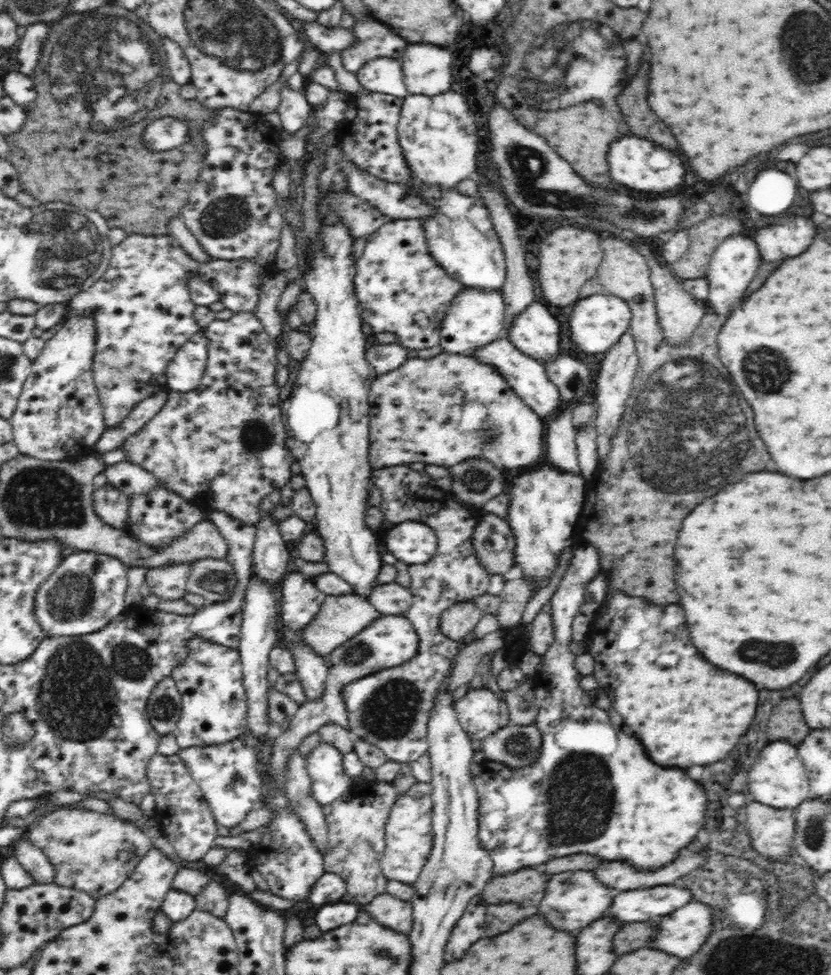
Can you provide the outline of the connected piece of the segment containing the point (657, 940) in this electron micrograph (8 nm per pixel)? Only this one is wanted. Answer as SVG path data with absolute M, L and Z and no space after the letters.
M694 900L655 922L658 930L651 946L681 959L696 954L712 934L712 910Z

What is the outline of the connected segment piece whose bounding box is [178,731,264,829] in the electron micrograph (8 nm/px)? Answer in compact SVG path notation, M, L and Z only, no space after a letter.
M247 734L234 741L206 747L191 747L179 751L180 759L186 765L188 773L194 778L207 800L216 823L228 829L240 824L246 813L257 807L264 789L256 748L245 745Z

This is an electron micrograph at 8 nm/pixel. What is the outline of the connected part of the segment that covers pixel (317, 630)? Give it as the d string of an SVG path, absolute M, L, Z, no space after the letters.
M356 593L344 594L344 596L326 595L320 612L316 612L315 618L308 626L300 629L300 639L316 654L324 657L350 638L354 638L363 628L370 626L374 620L378 620L381 615L381 612L378 612L367 598L362 598Z

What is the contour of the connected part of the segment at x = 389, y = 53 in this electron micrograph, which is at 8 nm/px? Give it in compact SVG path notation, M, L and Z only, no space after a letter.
M361 18L351 27L356 42L341 51L342 64L348 72L358 74L358 70L367 62L376 58L400 60L410 43L398 34L394 34L384 24L378 24L374 18Z

